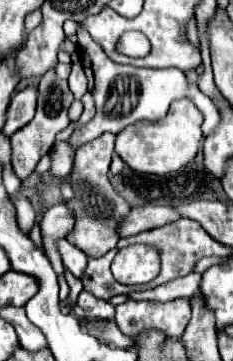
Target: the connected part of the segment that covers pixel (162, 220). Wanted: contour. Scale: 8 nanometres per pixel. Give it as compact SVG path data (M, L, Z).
M140 206L132 208L126 220L120 226L120 236L140 234L144 230L152 230L164 226L168 222L180 220L180 214L172 206Z

